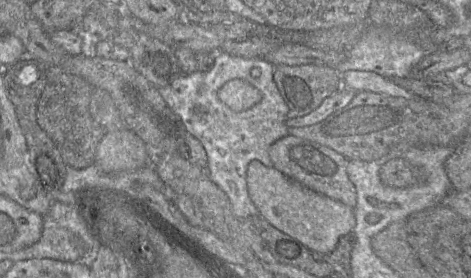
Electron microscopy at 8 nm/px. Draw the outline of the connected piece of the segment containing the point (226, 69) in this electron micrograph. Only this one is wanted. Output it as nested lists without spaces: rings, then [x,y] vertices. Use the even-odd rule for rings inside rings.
[[[221,52],[215,56],[211,70],[181,74],[170,85],[159,88],[161,97],[180,117],[186,131],[203,145],[208,158],[207,175],[226,194],[232,213],[238,219],[259,215],[247,189],[246,171],[249,163],[256,160],[267,167],[273,167],[268,153],[269,147],[290,135],[286,124],[288,106],[273,80],[274,70],[275,66],[263,58],[243,58]],[[253,68],[260,69],[259,77],[252,77]],[[233,79],[245,80],[257,88],[262,94],[261,101],[241,112],[235,112],[223,104],[218,98],[218,91]]]

